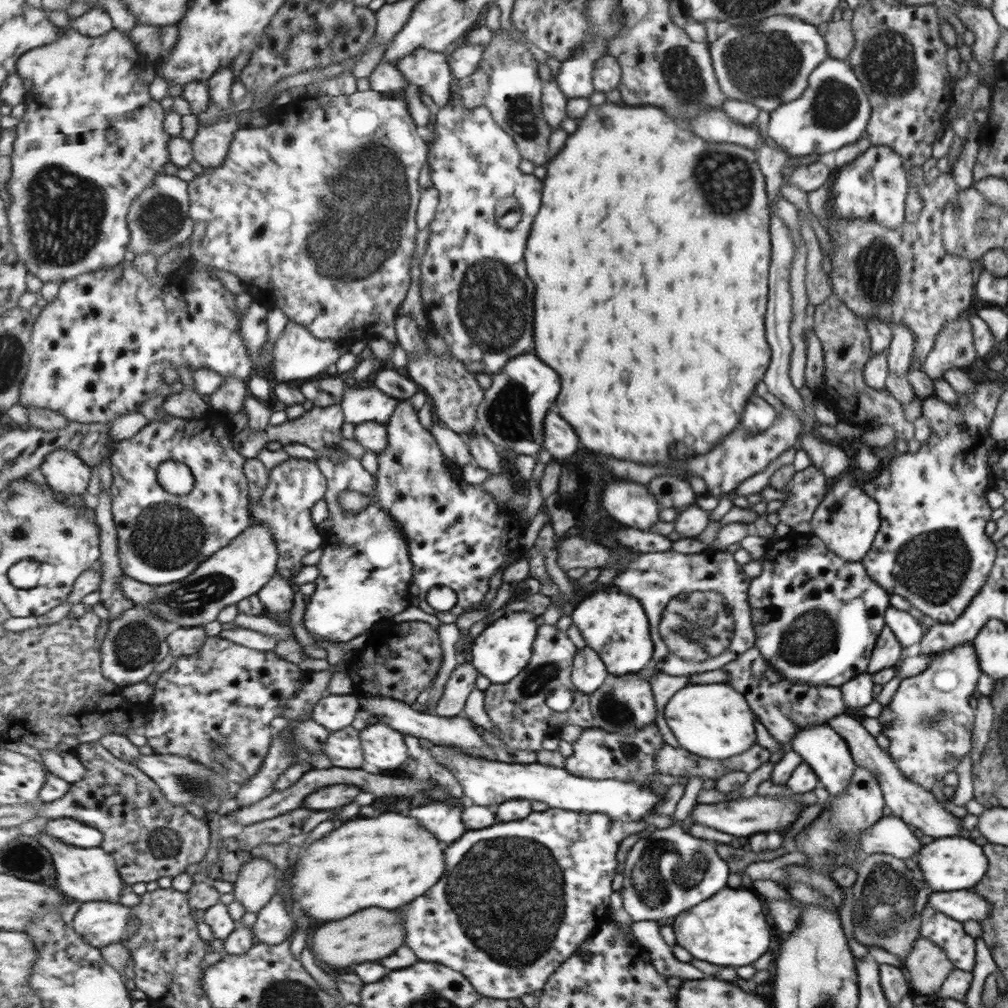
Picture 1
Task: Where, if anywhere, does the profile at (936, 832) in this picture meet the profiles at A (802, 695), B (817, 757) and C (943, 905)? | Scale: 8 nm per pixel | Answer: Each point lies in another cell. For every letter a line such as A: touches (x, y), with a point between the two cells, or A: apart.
A: touches (832, 717)
B: touches (839, 735)
C: apart

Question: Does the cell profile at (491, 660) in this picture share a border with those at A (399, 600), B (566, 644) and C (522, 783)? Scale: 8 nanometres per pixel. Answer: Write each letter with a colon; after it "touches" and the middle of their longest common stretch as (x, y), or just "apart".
A: apart
B: touches (526, 665)
C: apart

